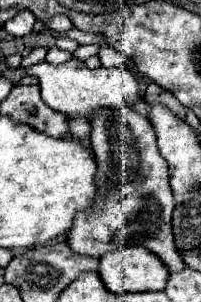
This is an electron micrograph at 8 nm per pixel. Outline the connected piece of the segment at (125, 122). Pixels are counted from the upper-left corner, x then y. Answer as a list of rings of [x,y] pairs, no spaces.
[[[125,110],[125,114],[97,114],[91,122],[91,146],[97,162],[97,192],[93,204],[77,212],[67,232],[69,248],[75,254],[101,258],[105,252],[139,244],[161,258],[169,274],[181,272],[185,262],[177,252],[171,226],[175,200],[151,122],[135,110]]]

